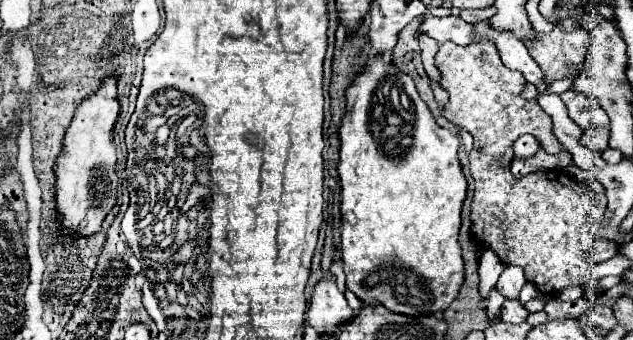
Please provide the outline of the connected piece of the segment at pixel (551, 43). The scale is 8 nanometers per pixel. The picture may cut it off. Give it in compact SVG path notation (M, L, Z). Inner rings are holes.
M555 25L549 35L537 33L537 39L525 45L545 73L545 81L553 83L555 79L563 79L567 75L581 75L581 63L585 61L587 43L589 35L583 27L565 33Z

